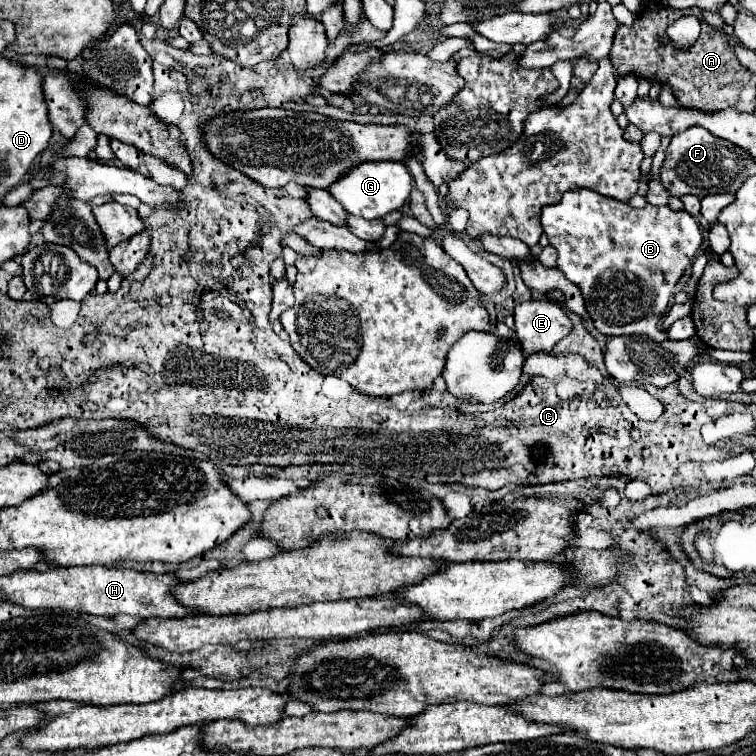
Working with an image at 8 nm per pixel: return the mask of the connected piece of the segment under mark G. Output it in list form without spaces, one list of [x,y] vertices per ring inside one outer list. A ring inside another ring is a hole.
[[[365,161],[343,173],[327,191],[345,207],[347,213],[363,219],[379,219],[395,209],[401,209],[411,193],[413,179],[407,167],[399,161]]]

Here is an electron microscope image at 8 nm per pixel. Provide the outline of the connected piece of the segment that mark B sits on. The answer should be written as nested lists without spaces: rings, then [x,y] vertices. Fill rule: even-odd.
[[[591,189],[569,191],[555,205],[545,205],[541,213],[543,231],[549,237],[549,243],[557,249],[557,269],[565,273],[565,277],[575,283],[585,299],[585,309],[593,319],[593,325],[599,333],[613,335],[659,335],[659,321],[667,311],[669,299],[673,295],[675,283],[685,273],[687,265],[695,257],[695,251],[703,243],[703,231],[697,221],[687,211],[671,211],[669,207],[645,205],[643,209],[635,209],[629,203],[611,201],[611,197],[603,197]],[[617,275],[627,279],[625,285],[617,283]]]

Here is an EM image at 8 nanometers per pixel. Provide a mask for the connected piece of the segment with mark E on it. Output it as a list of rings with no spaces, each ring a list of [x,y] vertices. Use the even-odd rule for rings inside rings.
[[[529,299],[515,305],[515,333],[525,353],[551,351],[571,331],[571,319],[553,299]]]

